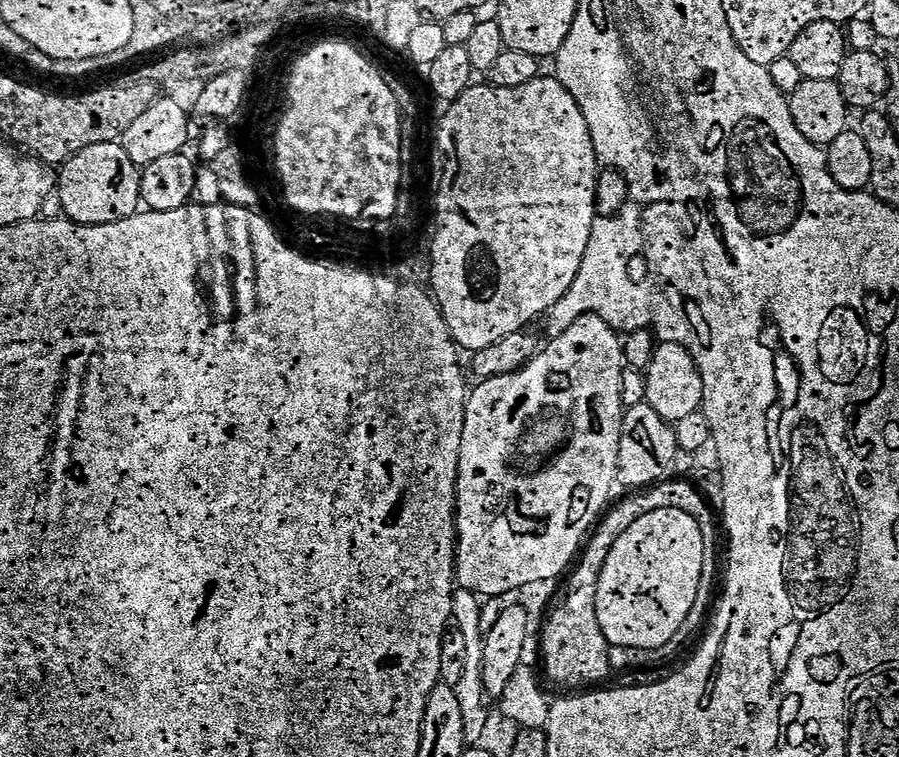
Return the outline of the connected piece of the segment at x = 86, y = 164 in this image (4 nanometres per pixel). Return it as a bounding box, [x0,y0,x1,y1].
[58,143,142,224]

